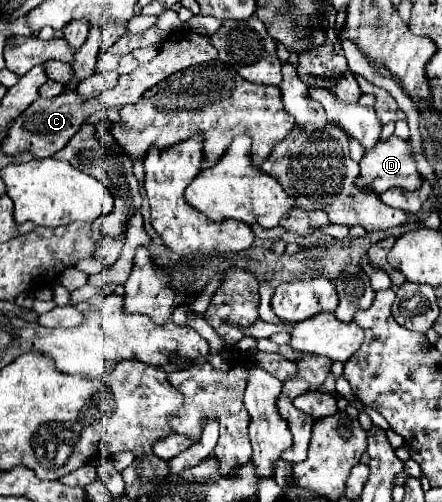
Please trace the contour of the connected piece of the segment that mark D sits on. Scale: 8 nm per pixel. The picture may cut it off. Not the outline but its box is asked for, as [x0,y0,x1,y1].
[360,134,424,194]

